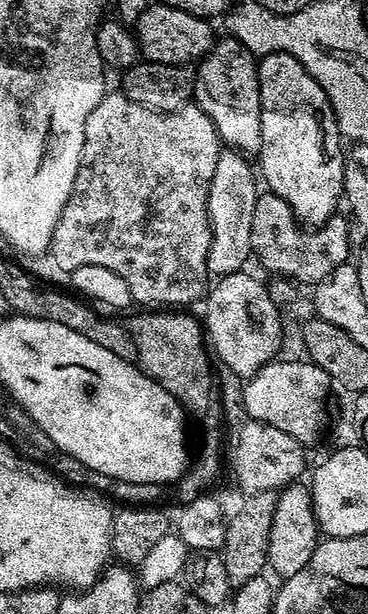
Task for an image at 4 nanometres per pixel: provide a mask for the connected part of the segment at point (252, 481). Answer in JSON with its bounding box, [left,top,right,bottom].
[225,420,307,494]

